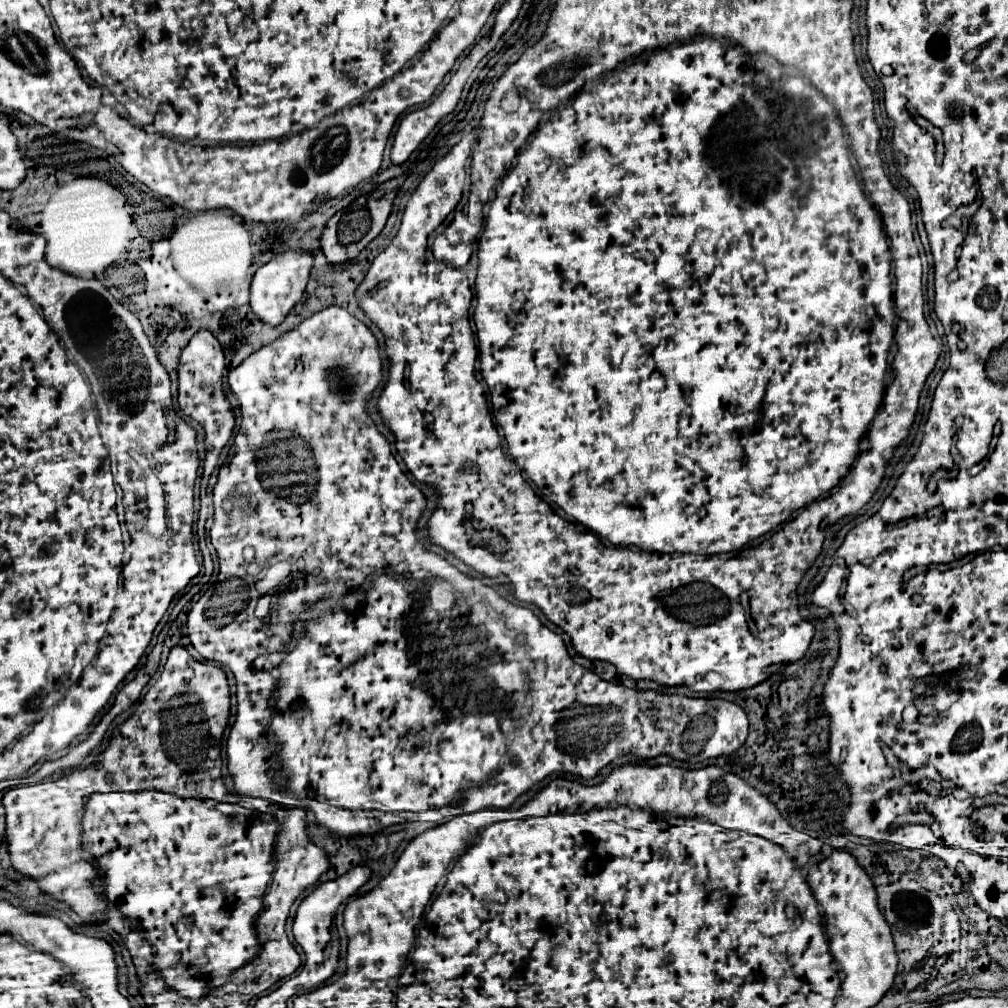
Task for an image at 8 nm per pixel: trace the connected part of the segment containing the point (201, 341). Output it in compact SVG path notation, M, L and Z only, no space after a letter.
M208 330L196 332L180 356L178 404L180 404L180 410L184 414L188 414L192 420L198 418L198 422L206 430L206 460L204 460L202 482L206 482L210 478L210 474L216 466L218 454L222 452L222 448L226 446L226 442L230 440L232 430L234 430L234 408L226 400L224 388L222 388L222 372L224 370L226 370L226 360L224 360L220 342Z

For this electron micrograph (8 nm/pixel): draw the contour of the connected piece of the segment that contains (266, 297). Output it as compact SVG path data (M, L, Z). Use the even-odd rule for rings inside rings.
M288 250L274 256L268 264L260 266L252 278L250 288L250 306L258 318L270 326L278 326L294 304L302 298L304 288L308 284L308 274L312 268L312 252L308 250Z

